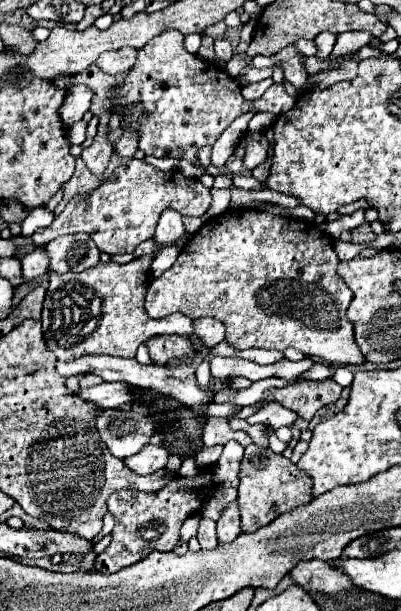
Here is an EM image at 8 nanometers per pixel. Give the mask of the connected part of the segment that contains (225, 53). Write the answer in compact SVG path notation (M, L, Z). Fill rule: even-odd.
M224 38L224 40L216 40L216 58L218 60L224 60L228 62L232 56L232 48L230 48L230 42Z

